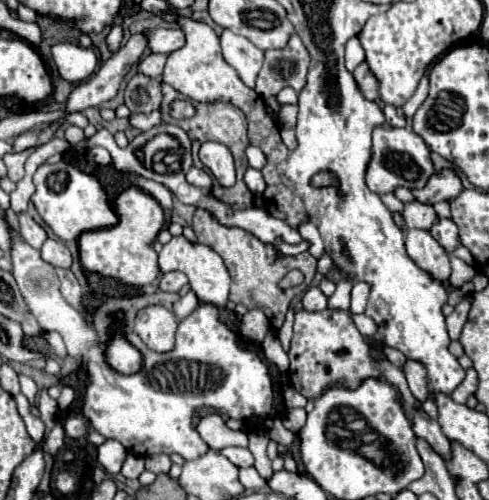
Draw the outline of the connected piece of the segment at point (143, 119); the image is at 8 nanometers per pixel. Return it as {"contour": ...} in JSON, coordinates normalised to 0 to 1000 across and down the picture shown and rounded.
{"contour":[[[319,220],[319,224],[307,224],[307,228],[270,228],[262,236],[262,244],[266,244],[266,252],[294,264],[294,260],[307,260],[311,252],[323,252],[331,240],[327,240],[327,224]]]}

